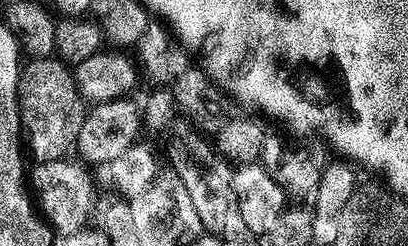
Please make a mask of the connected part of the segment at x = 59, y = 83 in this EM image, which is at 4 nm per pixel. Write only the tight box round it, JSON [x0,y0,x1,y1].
[16,58,86,162]

